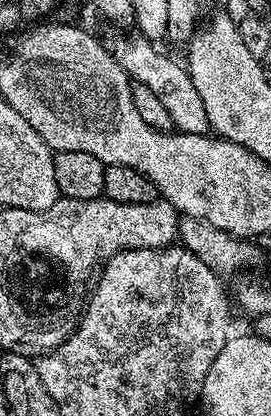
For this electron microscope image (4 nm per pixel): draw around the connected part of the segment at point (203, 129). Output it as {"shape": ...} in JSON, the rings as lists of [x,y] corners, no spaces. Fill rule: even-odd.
{"shape":[[[135,36],[122,42],[116,49],[116,57],[134,82],[144,84],[168,108],[168,116],[172,116],[174,130],[183,134],[205,134],[211,129],[210,117],[204,108],[204,100],[200,100],[200,92],[196,92],[196,84],[192,84],[192,76],[181,61],[161,54],[153,41],[143,36]]]}

